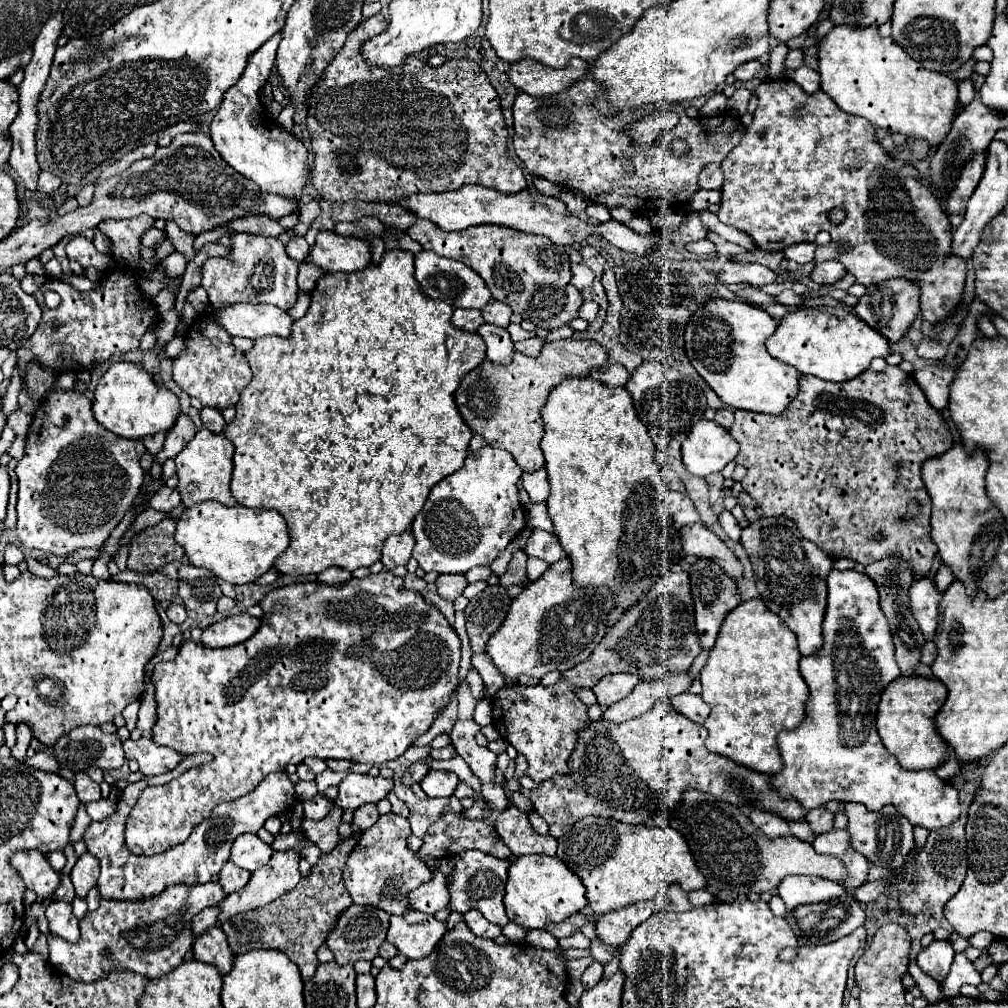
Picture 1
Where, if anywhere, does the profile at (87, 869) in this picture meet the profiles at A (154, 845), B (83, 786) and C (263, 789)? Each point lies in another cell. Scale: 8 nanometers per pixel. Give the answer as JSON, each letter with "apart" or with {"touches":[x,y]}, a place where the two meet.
{"A":"apart","B":"apart","C":{"touches":[99,865]}}

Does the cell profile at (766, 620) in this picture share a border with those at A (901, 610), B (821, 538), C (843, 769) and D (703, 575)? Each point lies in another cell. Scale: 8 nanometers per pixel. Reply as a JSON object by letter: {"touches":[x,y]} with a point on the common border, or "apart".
{"A":"apart","B":"apart","C":{"touches":[800,720]},"D":{"touches":[722,622]}}

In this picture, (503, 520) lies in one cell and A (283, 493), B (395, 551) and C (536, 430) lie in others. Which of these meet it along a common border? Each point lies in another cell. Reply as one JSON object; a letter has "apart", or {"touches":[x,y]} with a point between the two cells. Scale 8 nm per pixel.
{"A":{"touches":[435,484]},"B":{"touches":[414,541]},"C":{"touches":[509,454]}}

